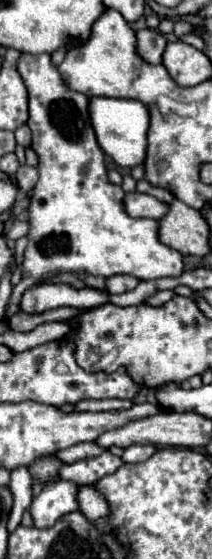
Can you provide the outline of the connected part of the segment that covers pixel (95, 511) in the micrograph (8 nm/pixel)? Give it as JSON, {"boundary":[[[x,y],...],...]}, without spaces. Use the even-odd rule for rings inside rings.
{"boundary":[[[94,484],[78,486],[78,504],[80,504],[80,512],[92,524],[110,516],[110,504],[106,502],[106,498],[102,498],[102,494],[98,494],[98,488]]]}

